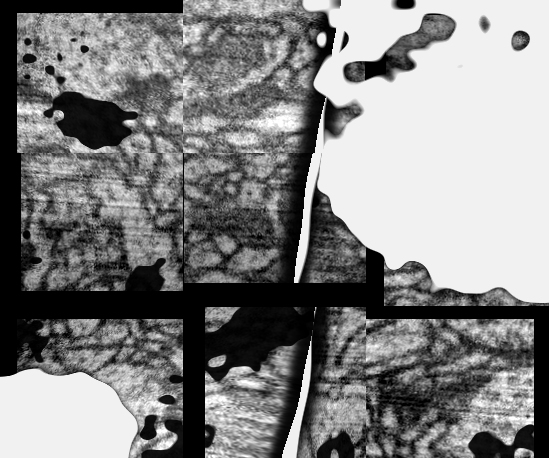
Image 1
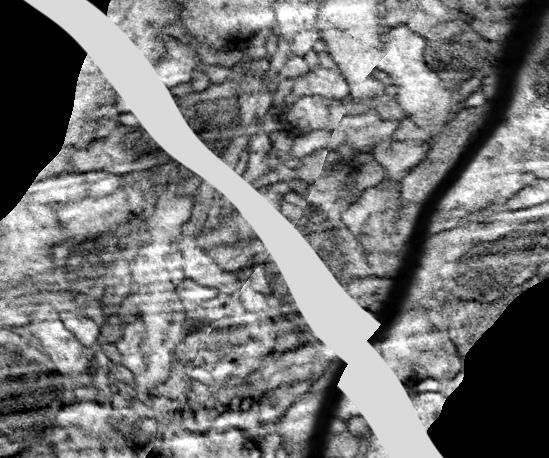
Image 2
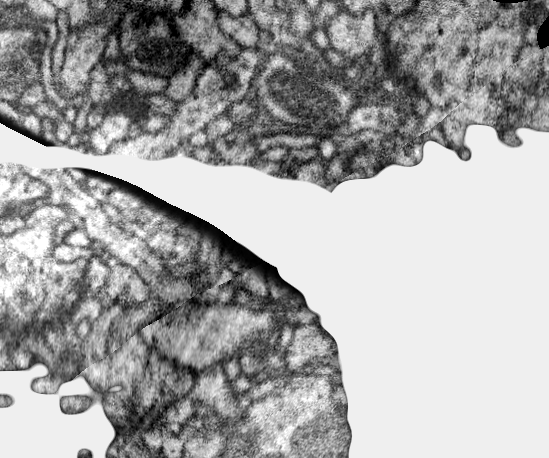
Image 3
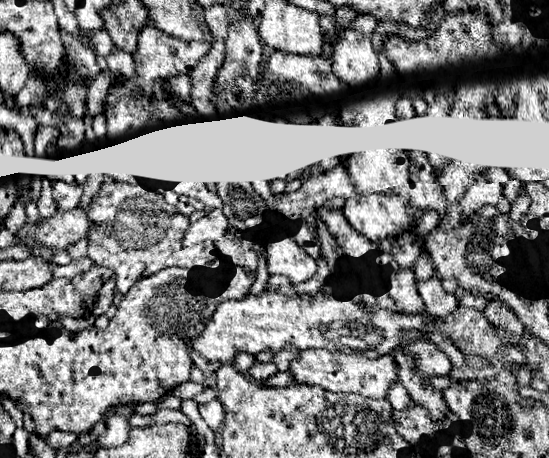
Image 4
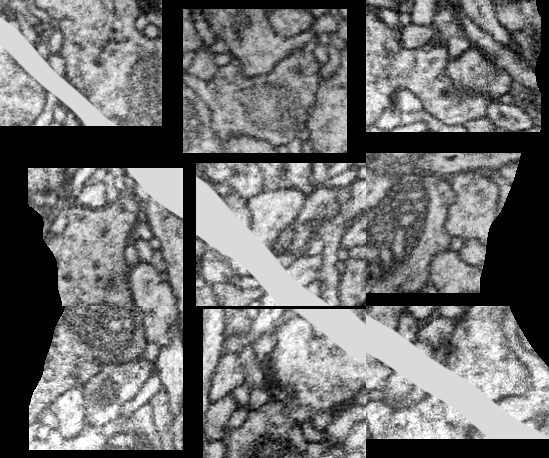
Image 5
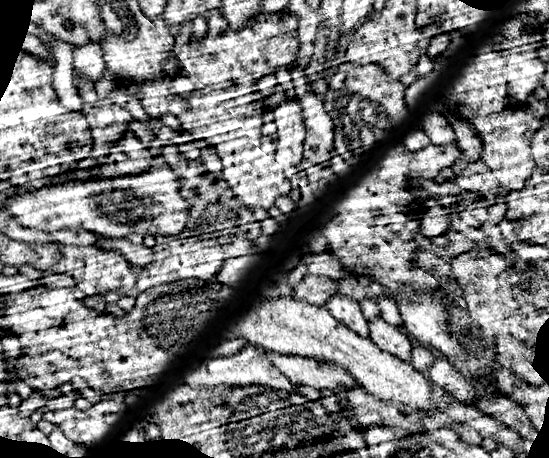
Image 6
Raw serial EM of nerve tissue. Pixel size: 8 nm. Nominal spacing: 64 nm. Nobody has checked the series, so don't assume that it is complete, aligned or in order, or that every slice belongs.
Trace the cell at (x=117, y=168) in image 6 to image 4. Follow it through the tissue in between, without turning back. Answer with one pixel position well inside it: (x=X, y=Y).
(x=65, y=196)

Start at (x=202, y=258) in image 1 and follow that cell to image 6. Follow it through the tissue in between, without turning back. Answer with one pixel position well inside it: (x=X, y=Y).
(x=346, y=311)

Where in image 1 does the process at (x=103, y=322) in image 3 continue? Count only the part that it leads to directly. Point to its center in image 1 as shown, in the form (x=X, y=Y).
(x=513, y=425)

